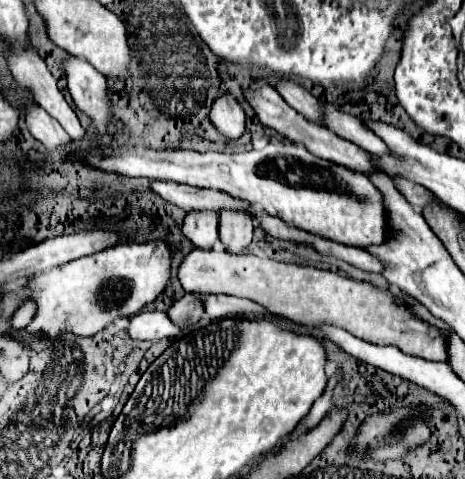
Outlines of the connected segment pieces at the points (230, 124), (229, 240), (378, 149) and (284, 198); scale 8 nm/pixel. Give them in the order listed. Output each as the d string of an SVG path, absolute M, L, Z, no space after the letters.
M223 95L213 103L209 119L213 127L231 141L239 139L245 131L245 113L231 95Z
M223 211L221 213L221 223L219 223L219 233L221 233L221 243L227 253L241 253L243 247L249 247L253 229L251 229L251 219L247 215L239 215L237 211Z
M323 103L323 105L327 107L327 119L331 119L331 131L335 131L339 137L343 137L379 157L389 153L385 141L381 137L377 137L371 129L367 129L357 117L341 113L329 103Z
M269 141L261 151L247 151L247 153L197 153L197 151L151 151L145 147L135 145L123 145L115 147L113 155L97 157L97 155L85 155L85 161L97 169L113 171L127 177L149 177L149 179L161 179L161 181L177 181L187 183L203 189L215 189L225 191L235 199L243 199L251 205L259 205L265 213L283 219L285 223L299 227L303 231L311 231L313 235L337 241L341 245L351 247L369 247L369 245L383 245L389 239L389 217L387 207L383 201L383 193L371 183L369 177L365 177L359 171L347 169L339 163L321 159L311 155L303 145L295 145L289 141Z

